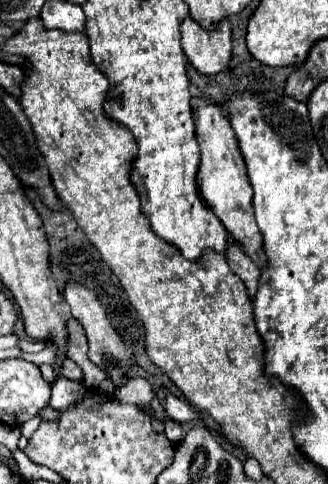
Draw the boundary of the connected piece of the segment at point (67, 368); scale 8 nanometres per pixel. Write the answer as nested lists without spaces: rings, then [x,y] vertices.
[[[69,358],[63,360],[63,364],[61,364],[61,376],[69,378],[69,380],[83,380],[81,368],[73,360],[69,360]]]

